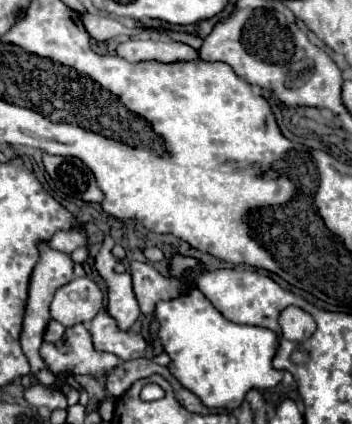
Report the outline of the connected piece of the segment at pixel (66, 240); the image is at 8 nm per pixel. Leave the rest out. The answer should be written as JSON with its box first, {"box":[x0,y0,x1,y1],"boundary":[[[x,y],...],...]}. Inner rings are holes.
{"box":[49,229,89,253],"boundary":[[[69,229],[69,231],[57,231],[53,235],[53,239],[49,241],[49,245],[61,253],[71,253],[75,251],[79,245],[89,245],[87,233],[83,229]]]}

